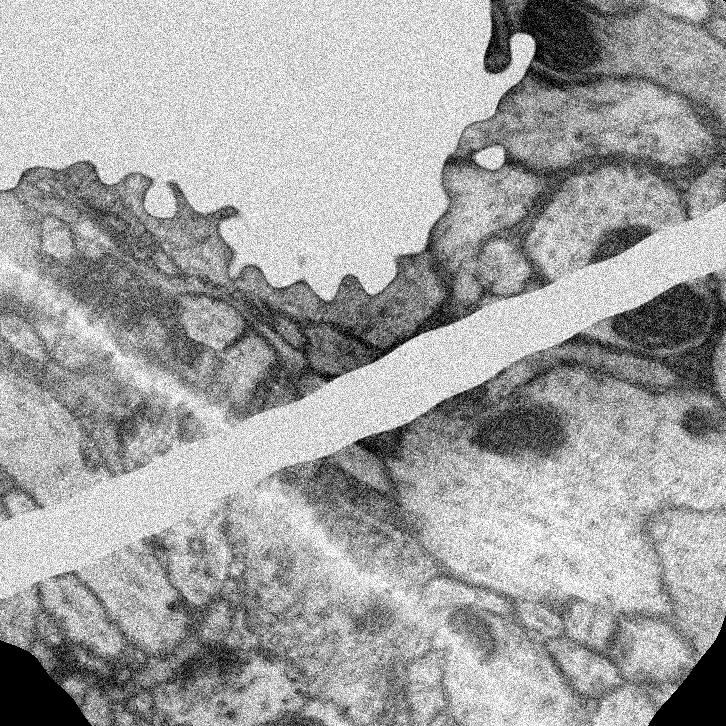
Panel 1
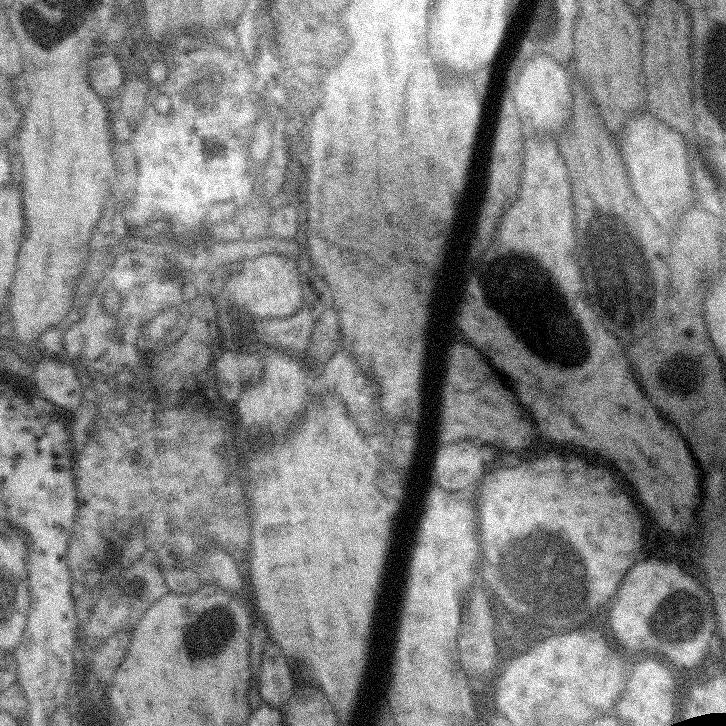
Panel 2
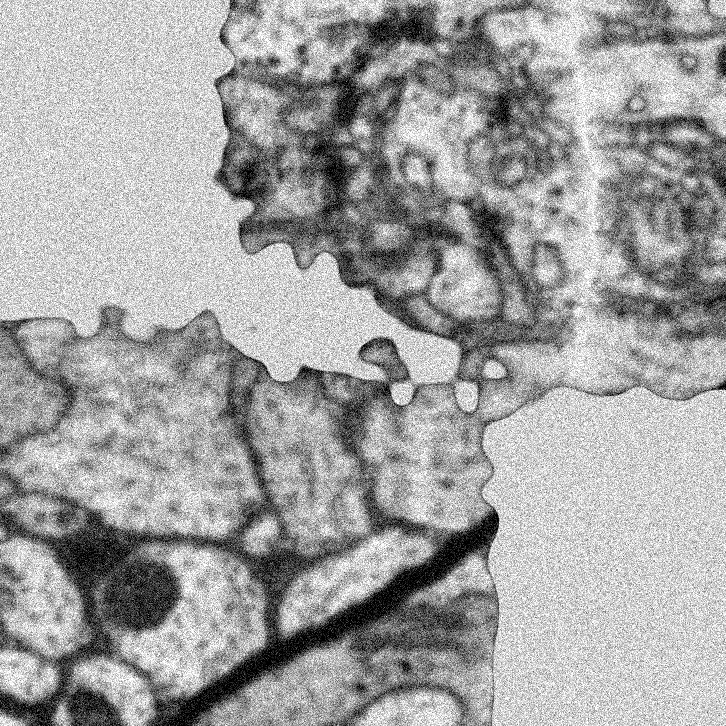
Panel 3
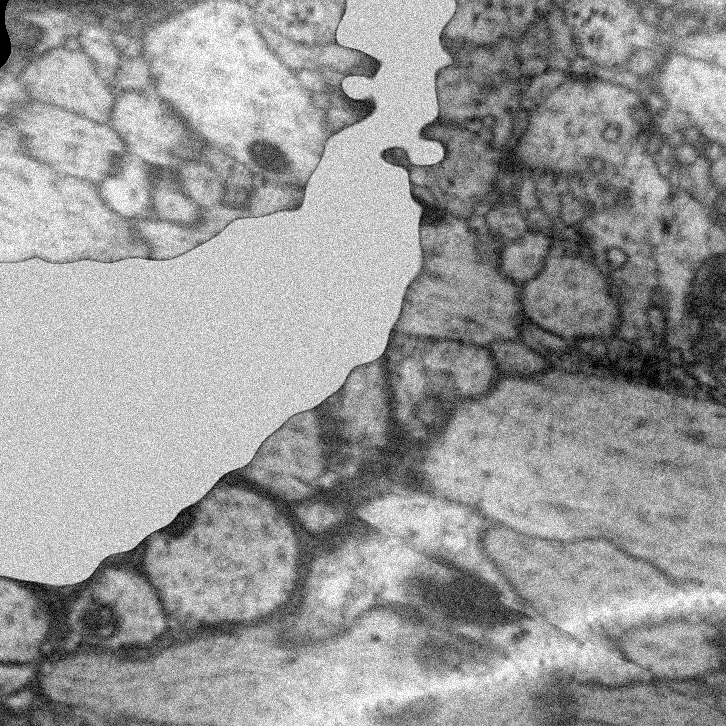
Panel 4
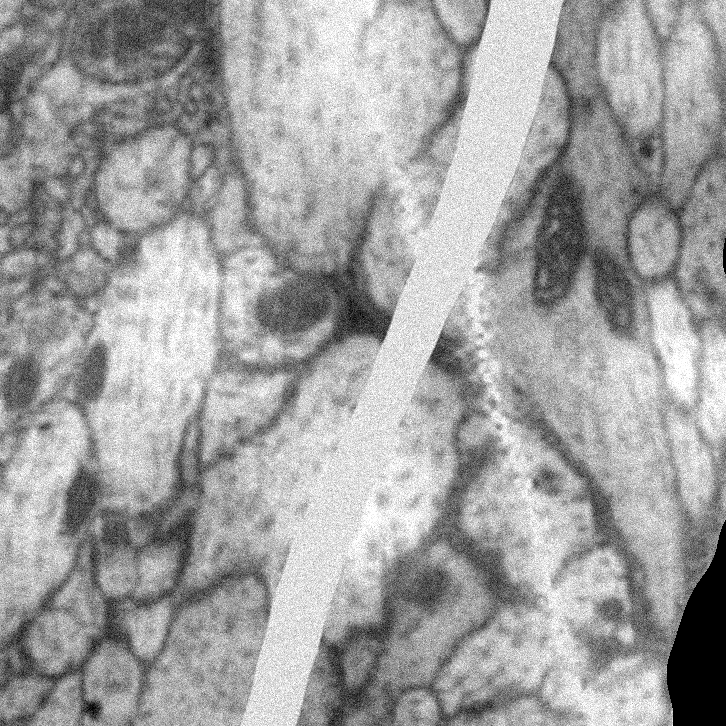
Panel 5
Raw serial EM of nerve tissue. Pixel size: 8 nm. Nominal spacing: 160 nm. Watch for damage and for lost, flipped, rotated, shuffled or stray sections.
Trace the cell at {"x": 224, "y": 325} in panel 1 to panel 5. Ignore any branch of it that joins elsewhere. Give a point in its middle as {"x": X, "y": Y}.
{"x": 140, "y": 188}

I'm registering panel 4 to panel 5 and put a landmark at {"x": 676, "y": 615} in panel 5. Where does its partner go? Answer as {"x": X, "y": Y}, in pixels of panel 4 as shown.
{"x": 93, "y": 697}

